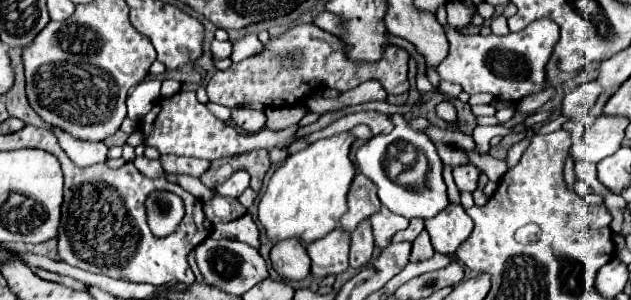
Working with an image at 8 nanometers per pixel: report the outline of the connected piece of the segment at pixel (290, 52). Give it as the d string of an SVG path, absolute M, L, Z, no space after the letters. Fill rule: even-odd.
M298 25L280 37L272 37L262 53L234 63L226 71L216 71L206 85L208 97L214 103L234 107L236 103L262 103L266 107L290 107L300 103L308 93L320 87L350 91L368 79L378 79L390 95L408 91L408 53L396 45L384 51L380 63L348 63L344 59L344 43L340 37L316 27Z

